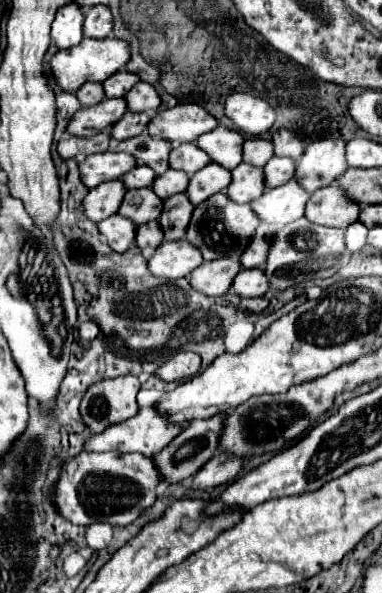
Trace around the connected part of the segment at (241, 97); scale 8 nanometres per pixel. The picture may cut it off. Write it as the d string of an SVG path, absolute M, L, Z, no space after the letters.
M247 93L229 95L225 101L225 115L247 135L267 133L275 123L275 109L263 99Z

